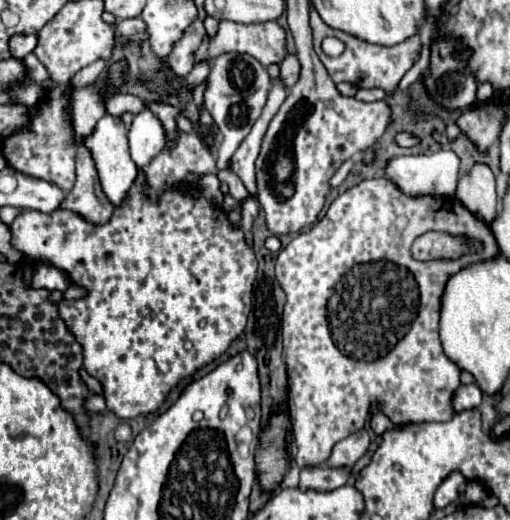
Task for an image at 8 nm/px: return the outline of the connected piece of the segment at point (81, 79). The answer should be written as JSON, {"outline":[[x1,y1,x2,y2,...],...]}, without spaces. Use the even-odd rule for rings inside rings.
{"outline":[[99,59,99,61,95,61,93,65,89,65,89,67,85,67,85,69,81,69,71,81,69,81,69,87,75,91,75,89,79,89,79,87,85,87,85,85,91,85,95,79,97,79,97,75,103,71,107,67,107,61,105,59]]}

